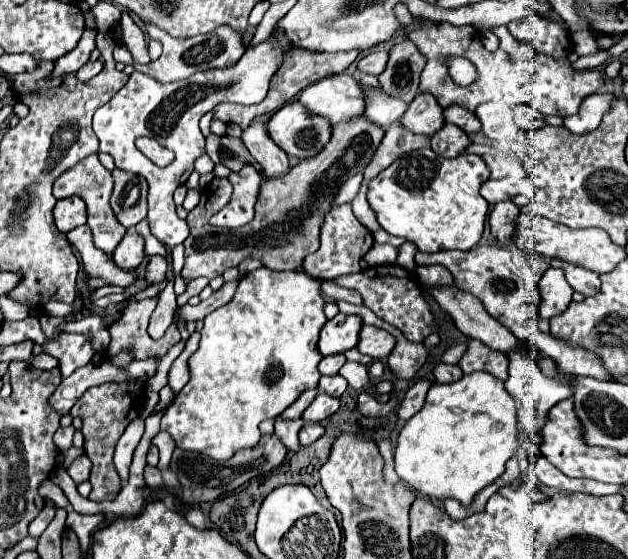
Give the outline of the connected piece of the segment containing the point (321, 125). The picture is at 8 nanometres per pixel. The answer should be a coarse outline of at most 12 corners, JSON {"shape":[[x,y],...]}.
{"shape":[[299,101],[267,123],[271,139],[299,159],[317,155],[331,137],[325,117]]}

